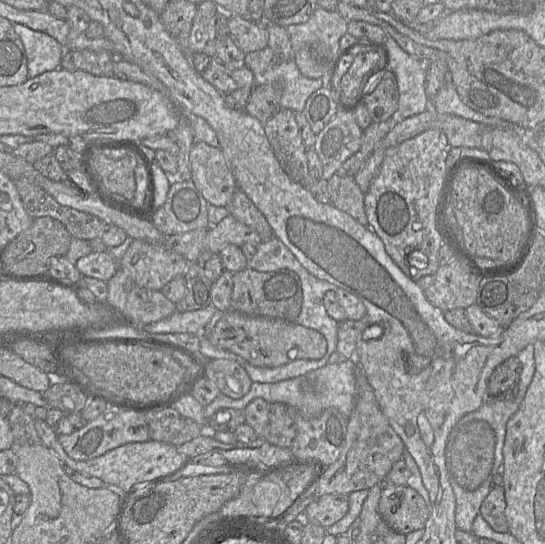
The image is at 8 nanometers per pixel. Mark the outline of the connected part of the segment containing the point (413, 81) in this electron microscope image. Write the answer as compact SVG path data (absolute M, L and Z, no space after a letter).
M390 35L386 37L385 46L389 53L389 70L395 75L399 92L398 109L391 117L395 122L418 115L429 107L425 91L426 62L405 52Z

